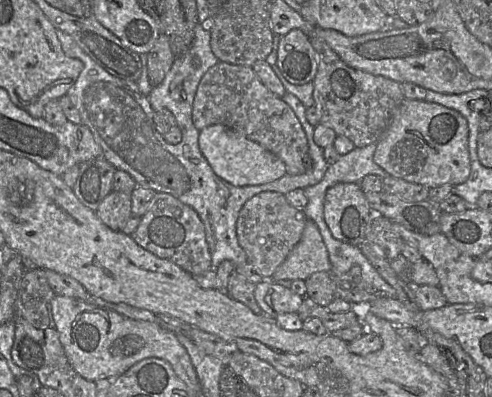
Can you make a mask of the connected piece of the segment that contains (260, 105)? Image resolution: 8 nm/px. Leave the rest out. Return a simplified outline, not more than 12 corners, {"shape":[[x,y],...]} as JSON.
{"shape":[[249,66],[202,77],[192,121],[220,124],[280,158],[312,167],[293,110]]}

